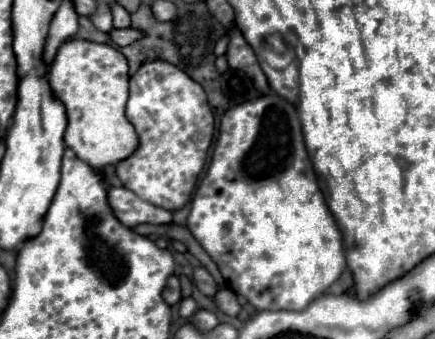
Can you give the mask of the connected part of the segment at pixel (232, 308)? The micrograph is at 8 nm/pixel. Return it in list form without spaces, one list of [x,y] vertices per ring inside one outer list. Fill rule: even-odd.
[[[221,287],[221,289],[213,295],[213,301],[215,301],[215,305],[217,305],[225,315],[235,317],[235,315],[239,313],[237,297],[235,297],[233,291],[229,291],[229,287]]]

